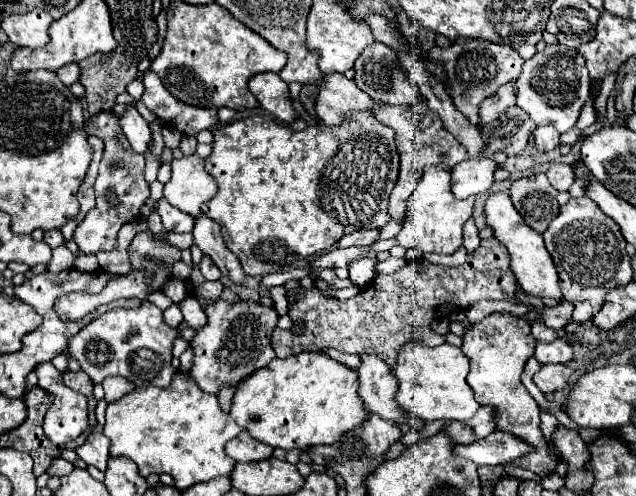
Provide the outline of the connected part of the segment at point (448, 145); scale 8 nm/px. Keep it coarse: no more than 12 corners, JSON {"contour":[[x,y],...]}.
{"contour":[[379,104],[373,114],[395,130],[401,156],[389,214],[403,220],[405,200],[425,164],[453,168],[465,148],[439,114]]}

